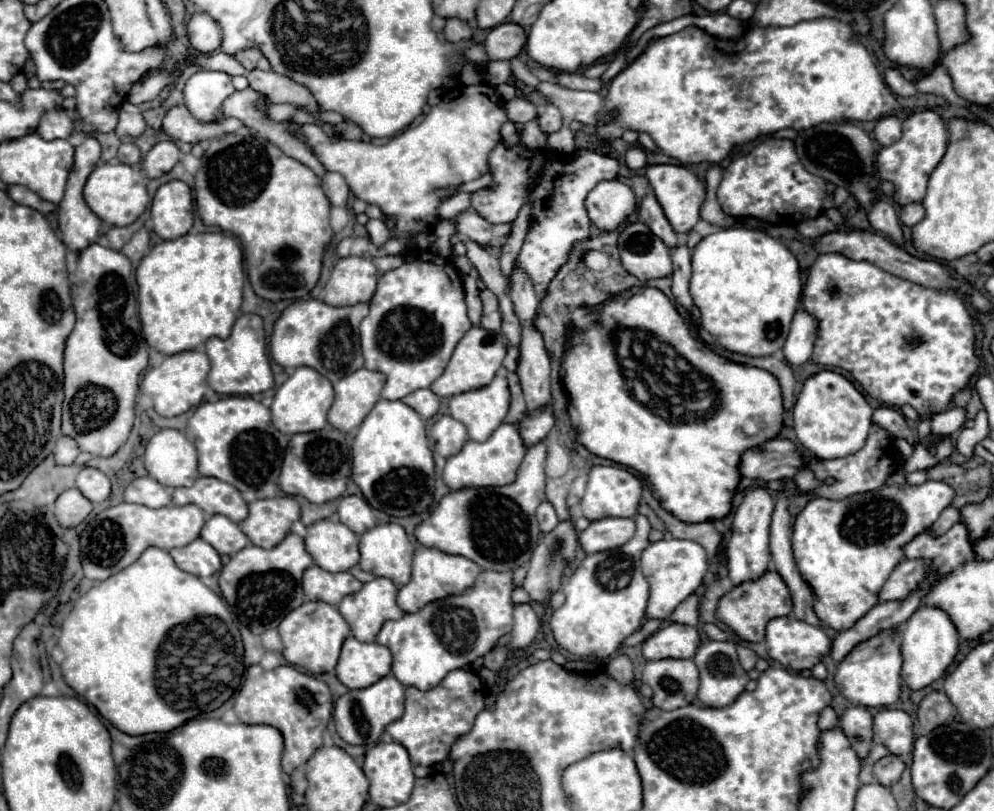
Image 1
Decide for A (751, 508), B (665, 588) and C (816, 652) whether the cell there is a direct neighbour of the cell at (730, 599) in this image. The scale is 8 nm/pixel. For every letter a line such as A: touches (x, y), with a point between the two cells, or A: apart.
A: touches (751, 580)
B: apart
C: touches (771, 619)

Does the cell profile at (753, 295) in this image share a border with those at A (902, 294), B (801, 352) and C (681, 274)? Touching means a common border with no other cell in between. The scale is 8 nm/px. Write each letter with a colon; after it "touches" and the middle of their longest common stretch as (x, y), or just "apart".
A: touches (801, 293)
B: touches (789, 329)
C: touches (691, 276)

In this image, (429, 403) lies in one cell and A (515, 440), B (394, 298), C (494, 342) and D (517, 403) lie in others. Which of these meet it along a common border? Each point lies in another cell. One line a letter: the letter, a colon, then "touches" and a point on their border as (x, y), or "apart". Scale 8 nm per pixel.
A: apart
B: touches (414, 390)
C: touches (435, 393)
D: apart

